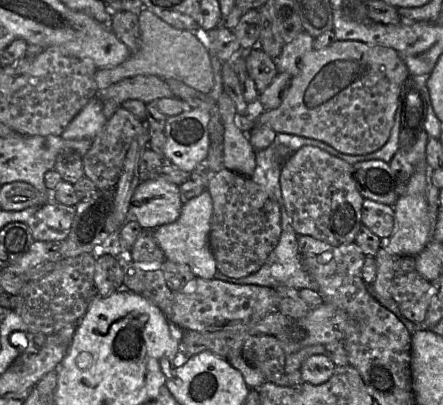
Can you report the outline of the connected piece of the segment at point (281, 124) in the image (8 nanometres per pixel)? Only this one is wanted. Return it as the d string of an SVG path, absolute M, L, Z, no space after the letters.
M336 40L326 48L313 49L306 54L301 71L292 77L286 97L278 108L264 111L258 98L248 103L245 116L255 124L270 127L276 133L319 140L344 154L370 154L381 149L389 140L401 86L409 76L406 64L392 48L354 40Z

